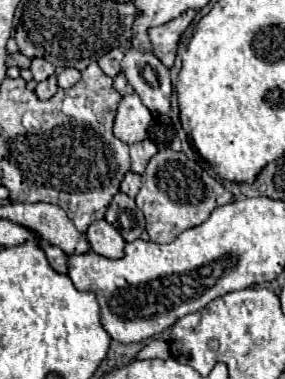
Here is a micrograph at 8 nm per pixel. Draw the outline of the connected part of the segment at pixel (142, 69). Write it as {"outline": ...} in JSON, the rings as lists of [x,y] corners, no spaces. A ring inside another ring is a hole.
{"outline":[[[126,50],[122,70],[128,84],[142,98],[148,110],[158,114],[166,114],[170,110],[170,70],[152,52],[146,52],[146,56],[142,56],[142,52]]]}

